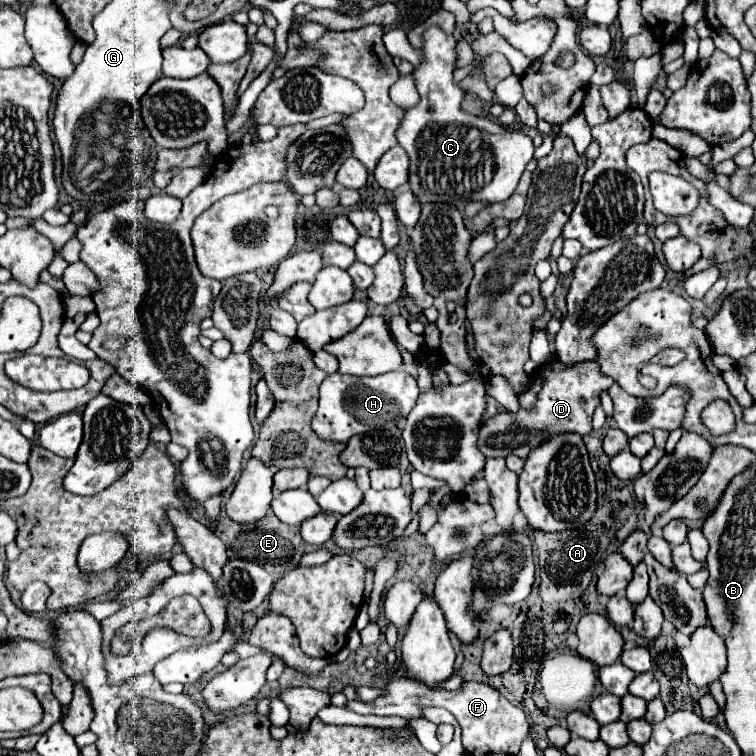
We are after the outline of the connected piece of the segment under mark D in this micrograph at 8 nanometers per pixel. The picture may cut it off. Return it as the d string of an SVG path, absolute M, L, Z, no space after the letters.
M551 361L543 367L539 367L537 375L545 379L535 407L531 411L519 409L515 417L511 417L507 411L501 415L495 415L493 419L487 419L481 423L479 433L477 433L477 449L483 451L485 457L507 457L507 455L517 455L521 459L527 457L531 449L541 445L547 437L555 433L565 433L565 431L575 431L581 435L587 435L591 431L591 417L595 407L601 401L601 391L607 391L613 381L607 379L605 375L599 375L597 363L581 363L579 367L575 365L573 369L561 365L559 361Z

